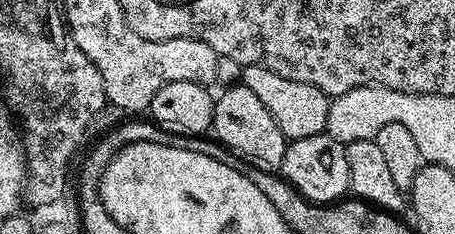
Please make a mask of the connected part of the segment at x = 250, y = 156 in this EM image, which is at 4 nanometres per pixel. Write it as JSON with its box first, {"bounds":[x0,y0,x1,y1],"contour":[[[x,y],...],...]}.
{"bounds":[211,84,287,172],"contour":[[[233,84],[222,90],[225,91],[221,95],[219,93],[216,95],[213,104],[211,130],[216,141],[258,167],[270,172],[280,171],[287,140],[283,132],[279,132],[279,124],[275,124],[275,116],[267,112],[267,108],[257,99],[255,92],[251,92],[251,88]]]}

